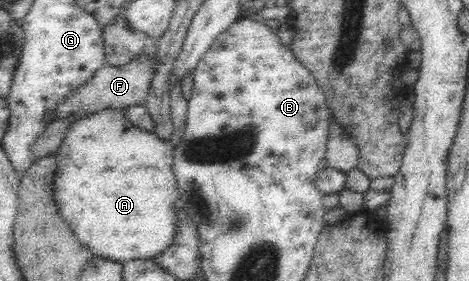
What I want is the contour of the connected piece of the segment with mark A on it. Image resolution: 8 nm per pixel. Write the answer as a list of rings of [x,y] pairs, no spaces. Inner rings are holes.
[[[103,109],[79,118],[64,134],[61,145],[55,149],[56,174],[52,195],[61,217],[75,237],[95,255],[118,262],[152,259],[169,247],[176,228],[176,215],[182,210],[174,193],[173,145],[163,142],[152,131],[133,125],[119,109]]]

